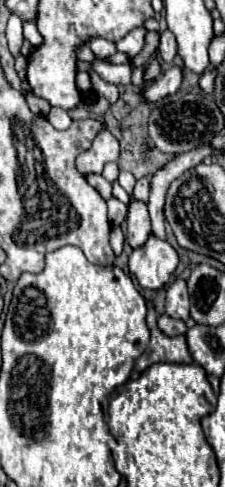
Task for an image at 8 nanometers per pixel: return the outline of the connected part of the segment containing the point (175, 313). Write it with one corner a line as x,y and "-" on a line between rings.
175,279
169,285
165,311
173,319
181,319
181,321
189,319
189,295
187,295
187,283
183,279

